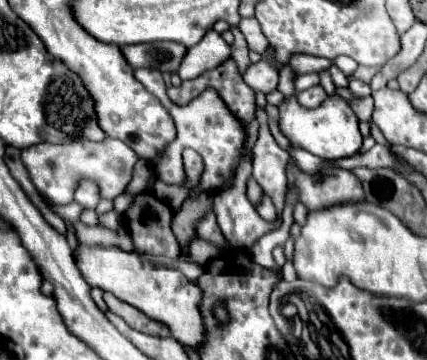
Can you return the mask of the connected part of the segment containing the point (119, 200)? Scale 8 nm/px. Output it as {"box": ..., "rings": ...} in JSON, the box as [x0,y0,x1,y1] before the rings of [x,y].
{"box":[114,193,136,217],"rings":[[[124,193],[122,197],[116,197],[114,199],[114,209],[116,209],[116,213],[122,217],[124,213],[126,213],[126,209],[132,205],[132,201],[134,201],[134,197],[136,195],[130,195],[130,193]]]}

